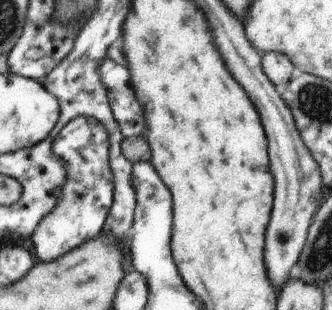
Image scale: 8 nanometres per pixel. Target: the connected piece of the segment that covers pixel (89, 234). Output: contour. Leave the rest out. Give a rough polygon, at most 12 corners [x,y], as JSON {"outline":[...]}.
{"outline":[[80,116],[53,144],[67,181],[30,237],[53,262],[93,240],[114,204],[111,137]]}

